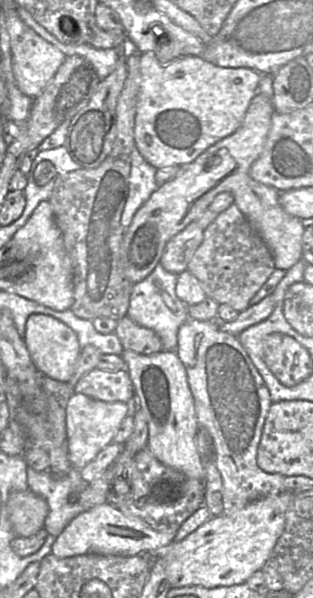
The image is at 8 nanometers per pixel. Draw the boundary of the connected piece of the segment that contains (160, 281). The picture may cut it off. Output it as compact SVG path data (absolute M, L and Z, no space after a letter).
M159 263L143 281L134 284L127 316L136 324L153 330L161 339L163 351L174 351L178 347L180 327L190 318L188 307L176 294L178 275L164 269Z

